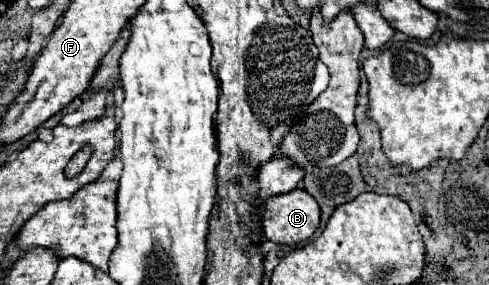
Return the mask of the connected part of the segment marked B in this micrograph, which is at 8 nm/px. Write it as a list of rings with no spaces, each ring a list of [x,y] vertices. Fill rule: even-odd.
[[[306,190],[270,198],[264,214],[264,236],[276,244],[300,244],[320,226],[318,202]]]

